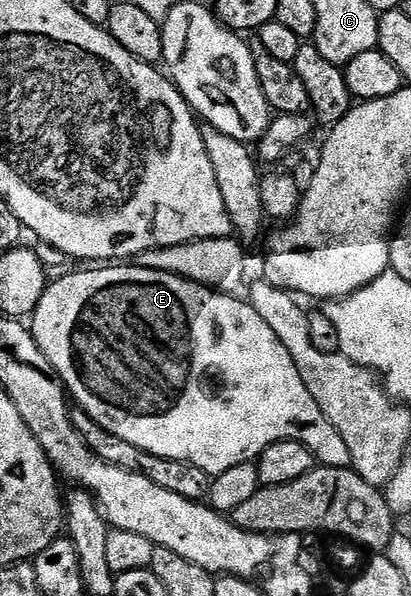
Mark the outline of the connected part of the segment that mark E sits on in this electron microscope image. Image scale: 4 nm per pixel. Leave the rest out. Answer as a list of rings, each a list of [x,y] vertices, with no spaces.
[[[112,263],[107,267],[81,269],[84,269],[81,273],[68,273],[45,288],[36,312],[31,314],[30,328],[38,347],[52,364],[57,377],[64,382],[64,388],[70,394],[71,400],[83,409],[86,415],[90,415],[90,419],[94,419],[98,427],[110,431],[110,435],[118,435],[118,439],[126,439],[126,443],[150,455],[189,461],[209,475],[230,471],[230,467],[238,467],[238,463],[255,462],[260,453],[270,447],[270,443],[279,441],[301,441],[315,455],[321,466],[329,465],[339,469],[351,466],[350,451],[347,450],[342,435],[338,435],[330,419],[322,415],[322,407],[314,403],[314,395],[306,391],[306,383],[302,383],[302,375],[298,375],[298,367],[294,367],[290,351],[282,347],[282,339],[278,339],[278,335],[270,331],[270,326],[263,321],[262,315],[258,315],[258,311],[254,311],[254,307],[249,305],[247,300],[221,293],[178,275],[170,275],[166,271],[143,269],[134,263]]]

